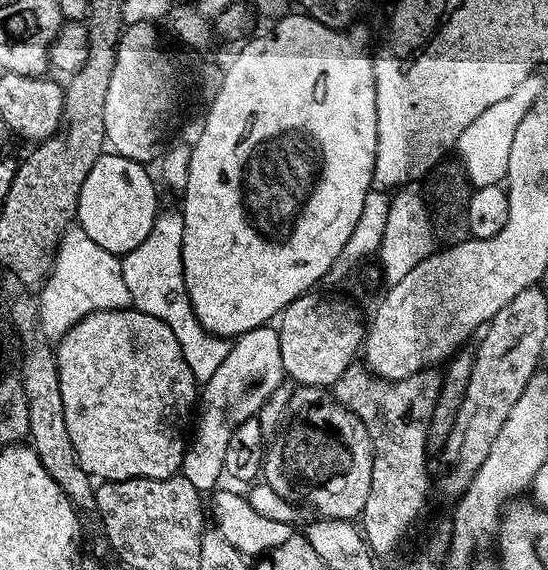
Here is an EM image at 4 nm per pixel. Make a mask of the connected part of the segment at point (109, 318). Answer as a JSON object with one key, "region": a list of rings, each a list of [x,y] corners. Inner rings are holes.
{"region":[[[132,306],[92,312],[75,322],[75,326],[56,341],[55,355],[59,394],[63,394],[63,418],[84,472],[101,482],[137,478],[162,480],[180,473],[187,447],[185,427],[188,424],[190,427],[199,400],[199,381],[193,377],[190,361],[183,358],[179,338],[171,334],[167,322]]]}

